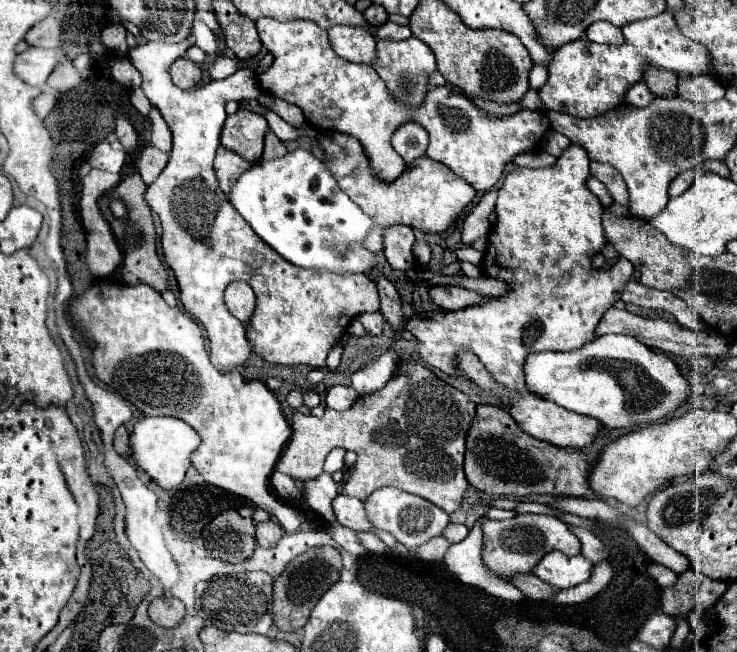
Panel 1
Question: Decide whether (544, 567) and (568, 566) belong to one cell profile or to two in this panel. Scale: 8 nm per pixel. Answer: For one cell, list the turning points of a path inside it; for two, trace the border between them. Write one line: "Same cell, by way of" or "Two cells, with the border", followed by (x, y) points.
Same cell, by way of (556, 564)

